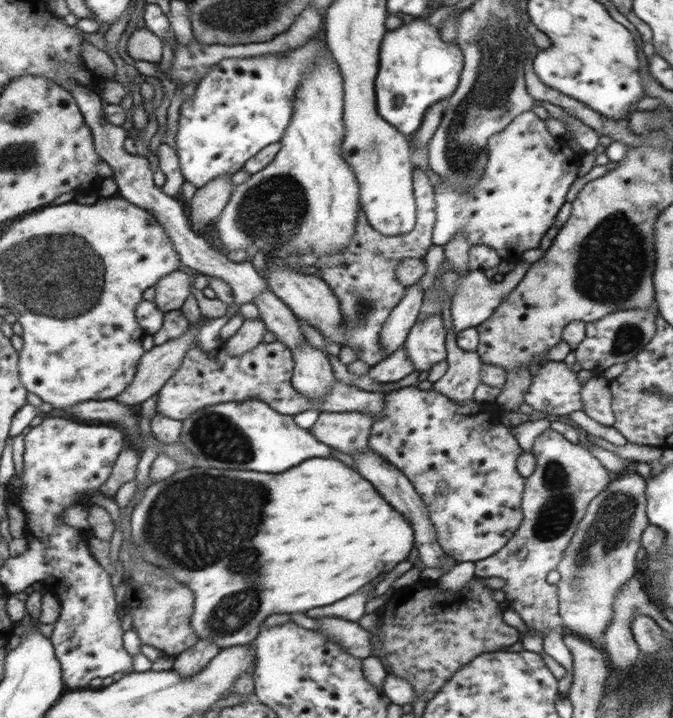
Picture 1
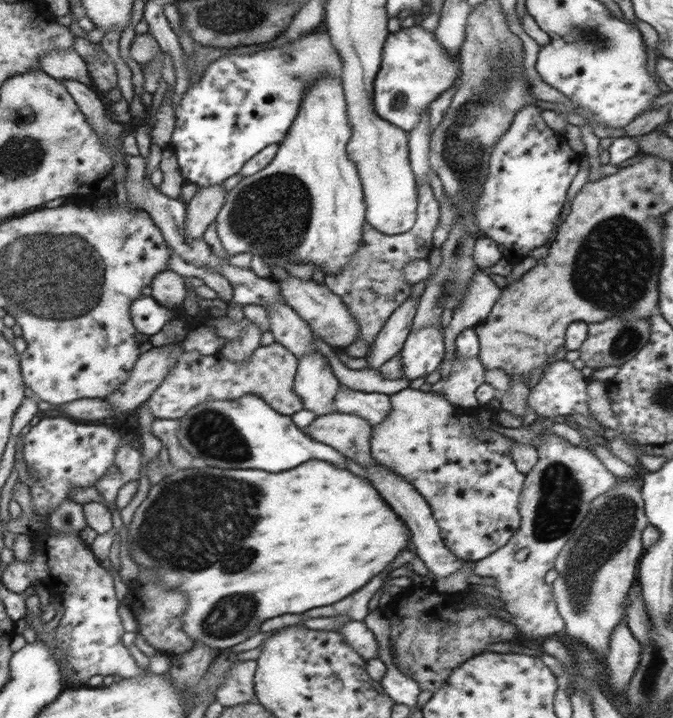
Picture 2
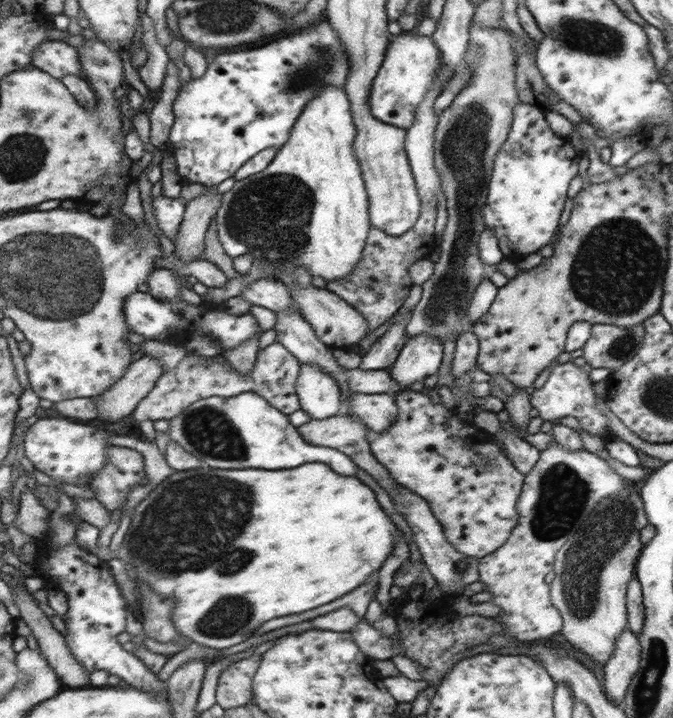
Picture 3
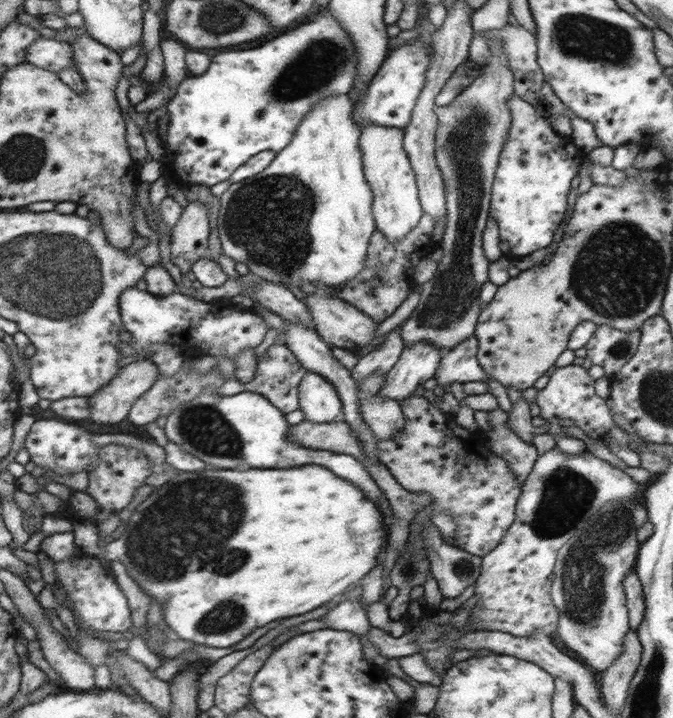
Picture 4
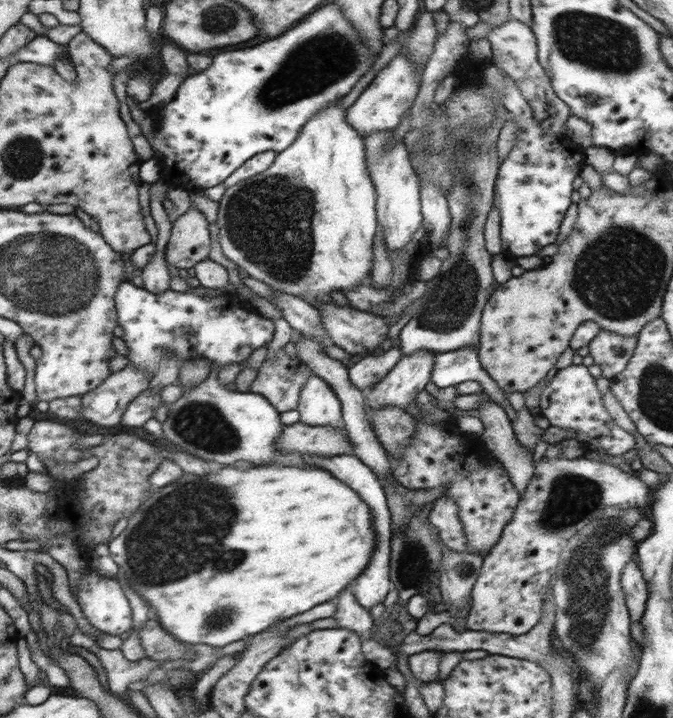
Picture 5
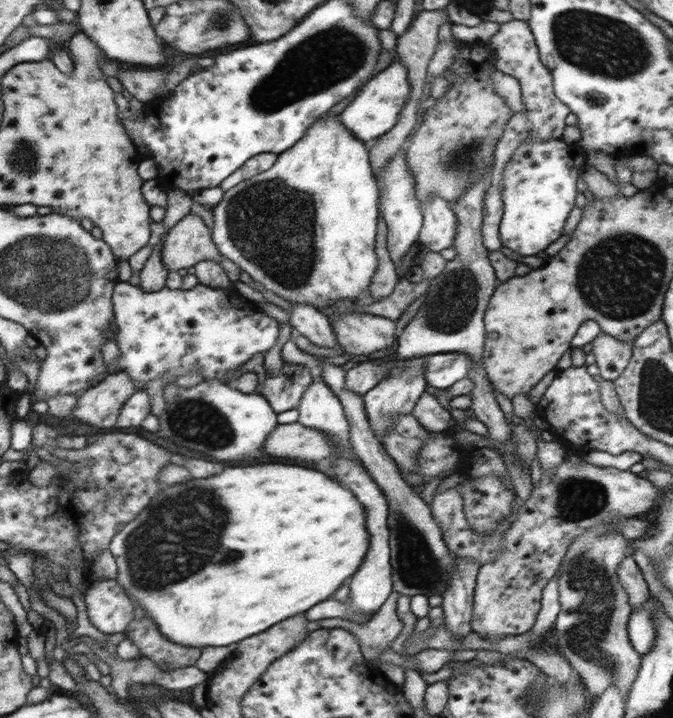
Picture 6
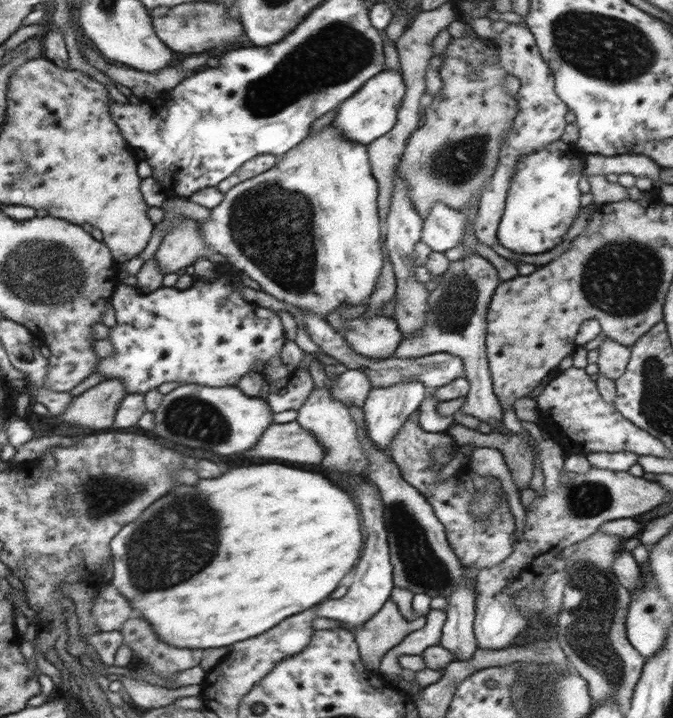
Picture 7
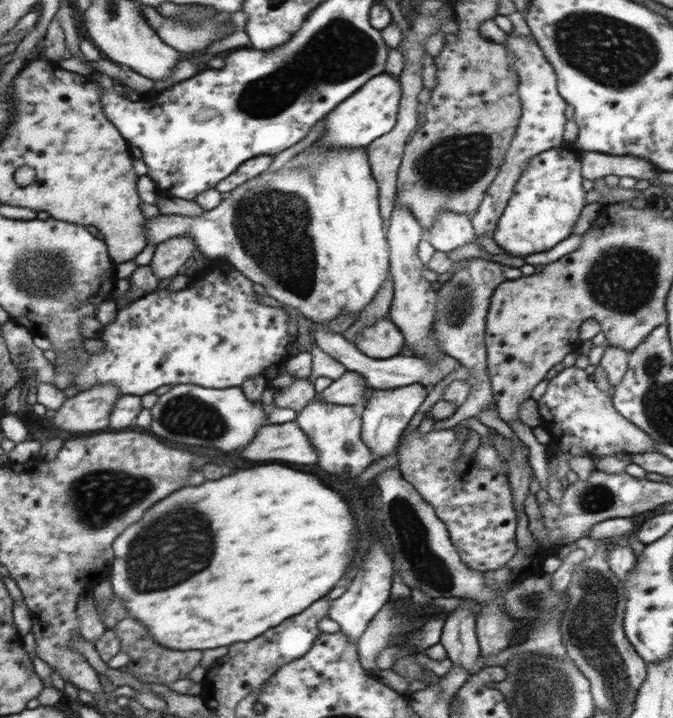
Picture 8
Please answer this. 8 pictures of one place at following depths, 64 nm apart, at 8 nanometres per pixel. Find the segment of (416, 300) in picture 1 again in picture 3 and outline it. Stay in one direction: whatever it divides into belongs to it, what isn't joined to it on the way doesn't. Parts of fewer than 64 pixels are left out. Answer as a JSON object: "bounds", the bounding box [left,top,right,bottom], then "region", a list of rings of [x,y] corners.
{"bounds":[360,314,409,370],"region":[[[409,314],[394,320],[388,330],[361,357],[360,370],[386,370],[388,365],[394,364],[401,348],[409,338],[406,332],[408,318]]]}

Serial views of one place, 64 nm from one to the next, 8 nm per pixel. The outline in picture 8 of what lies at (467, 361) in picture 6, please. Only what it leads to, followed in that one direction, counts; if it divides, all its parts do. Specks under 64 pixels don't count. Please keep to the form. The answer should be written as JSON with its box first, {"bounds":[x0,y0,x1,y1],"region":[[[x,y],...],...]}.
{"bounds":[310,321,461,390],"region":[[[310,321],[314,329],[315,345],[320,347],[326,354],[332,356],[341,362],[348,371],[360,373],[369,386],[374,389],[386,390],[408,386],[414,383],[420,383],[426,388],[433,388],[438,382],[442,382],[448,374],[452,374],[454,370],[458,370],[461,362],[452,358],[450,355],[442,355],[438,357],[438,361],[427,361],[427,358],[414,357],[412,355],[396,355],[385,359],[376,359],[366,356],[358,350],[358,347],[344,338],[343,333],[333,333],[329,331],[326,324],[321,322]]]}

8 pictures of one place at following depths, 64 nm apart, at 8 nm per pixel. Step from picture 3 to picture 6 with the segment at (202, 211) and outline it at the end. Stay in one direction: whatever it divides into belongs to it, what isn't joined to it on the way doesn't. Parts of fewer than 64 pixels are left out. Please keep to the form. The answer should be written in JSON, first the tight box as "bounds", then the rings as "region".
{"bounds":[161,213,221,273],"region":[[[188,213],[166,233],[161,253],[162,262],[170,271],[182,273],[182,268],[203,260],[219,262],[221,253],[212,239],[212,230],[202,219]]]}

